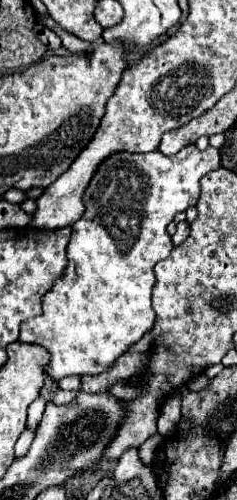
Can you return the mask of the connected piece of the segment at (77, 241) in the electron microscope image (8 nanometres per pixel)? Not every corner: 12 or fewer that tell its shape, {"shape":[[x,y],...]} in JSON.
{"shape":[[219,150],[117,152],[27,320],[57,382],[153,328],[165,228]]}

